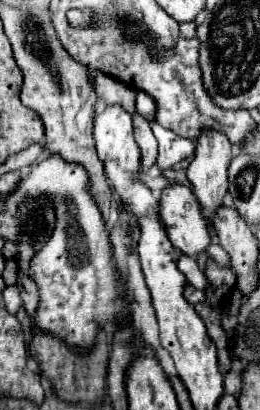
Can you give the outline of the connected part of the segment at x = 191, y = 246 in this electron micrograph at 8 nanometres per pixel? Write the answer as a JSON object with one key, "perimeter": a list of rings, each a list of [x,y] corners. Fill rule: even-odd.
{"perimeter":[[[174,184],[162,192],[160,218],[166,224],[170,242],[186,256],[198,256],[210,246],[210,228],[194,192]]]}

